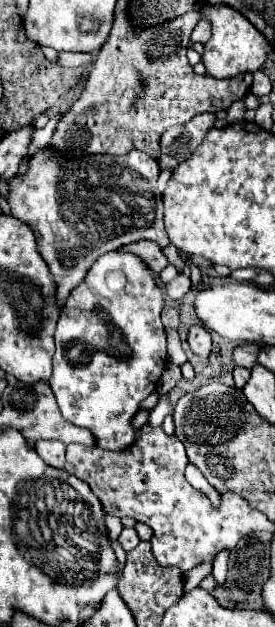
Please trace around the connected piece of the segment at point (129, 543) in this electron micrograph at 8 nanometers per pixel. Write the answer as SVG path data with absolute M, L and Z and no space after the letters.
M122 529L122 533L120 533L118 541L122 543L122 547L124 547L126 551L132 551L132 549L140 543L140 537L136 535L136 531L134 531L134 529Z

